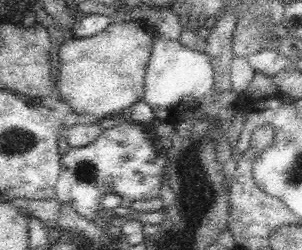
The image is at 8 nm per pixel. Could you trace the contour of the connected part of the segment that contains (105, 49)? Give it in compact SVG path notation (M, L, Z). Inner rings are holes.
M113 20L98 34L89 37L73 36L65 40L57 52L60 74L56 78L56 91L62 100L76 114L90 114L97 119L117 115L124 108L130 108L143 99L145 69L152 52L152 29L144 27L143 21Z

